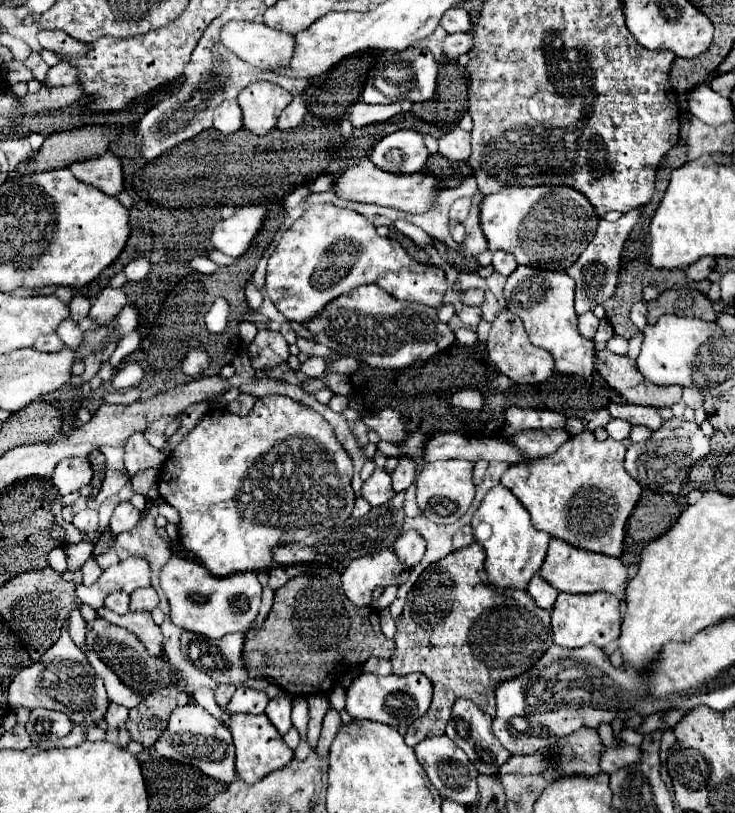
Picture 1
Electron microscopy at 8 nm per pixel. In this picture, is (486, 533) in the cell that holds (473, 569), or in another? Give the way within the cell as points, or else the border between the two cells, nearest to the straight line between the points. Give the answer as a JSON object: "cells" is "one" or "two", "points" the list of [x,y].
{"cells":"two","points":[[476,540],[485,550],[484,566],[491,585],[500,588],[500,590],[527,590]]}

